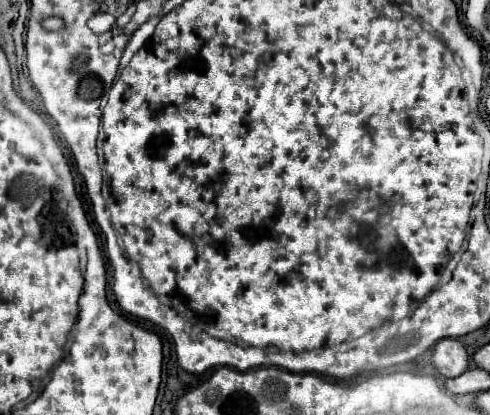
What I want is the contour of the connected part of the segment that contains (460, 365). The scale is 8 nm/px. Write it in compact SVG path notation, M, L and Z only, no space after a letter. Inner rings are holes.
M442 339L434 347L432 363L444 377L458 377L470 367L470 353L458 339Z

